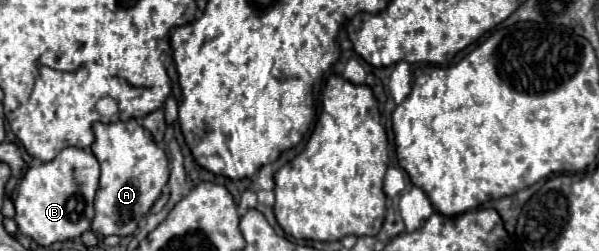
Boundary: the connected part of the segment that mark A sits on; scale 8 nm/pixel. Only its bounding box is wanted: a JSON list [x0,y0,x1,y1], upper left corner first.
[91,121,167,235]

